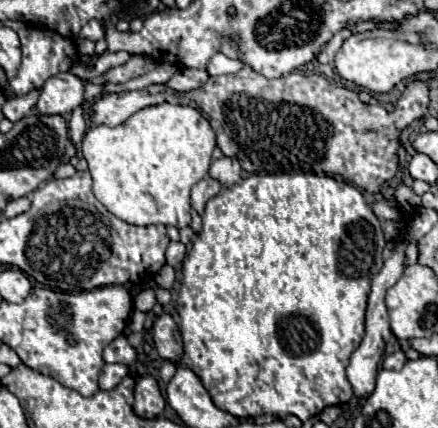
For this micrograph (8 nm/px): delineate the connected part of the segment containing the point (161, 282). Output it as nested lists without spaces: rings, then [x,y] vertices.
[[[168,264],[154,276],[156,288],[164,288],[164,290],[170,290],[172,284],[174,284],[174,280],[176,280],[176,276],[174,276],[174,268],[168,266]]]

